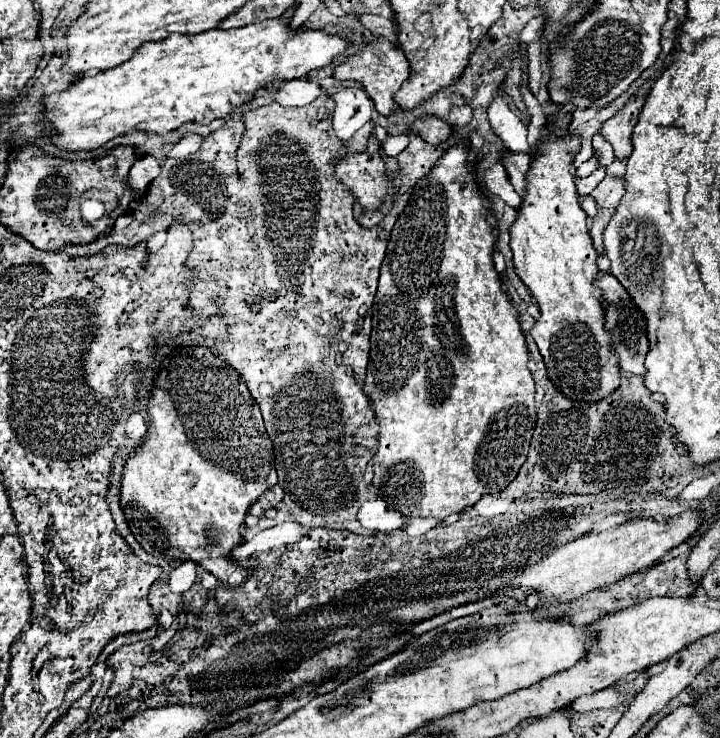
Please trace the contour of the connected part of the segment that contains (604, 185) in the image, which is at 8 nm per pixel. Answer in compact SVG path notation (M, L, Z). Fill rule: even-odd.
M605 177L595 191L591 193L597 201L599 207L607 207L607 209L615 209L621 201L621 197L625 195L625 179L623 177Z

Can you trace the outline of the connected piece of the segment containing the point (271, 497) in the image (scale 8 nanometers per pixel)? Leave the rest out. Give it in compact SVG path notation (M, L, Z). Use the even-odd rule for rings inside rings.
M275 485L275 487L267 489L267 491L257 499L257 503L249 509L249 513L255 515L255 517L263 517L265 511L271 509L271 507L275 507L281 499L283 499L283 489L281 489L279 485Z

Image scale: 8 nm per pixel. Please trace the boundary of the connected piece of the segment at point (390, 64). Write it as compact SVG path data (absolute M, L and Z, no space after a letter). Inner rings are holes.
M379 37L377 41L365 45L361 51L357 51L355 55L349 55L341 65L335 67L333 71L333 77L341 79L341 81L347 81L347 79L355 79L359 83L363 83L367 95L373 99L375 103L375 109L385 115L385 117L391 117L397 113L397 103L395 103L395 93L397 89L403 85L403 81L409 79L409 73L411 73L411 67L407 63L407 57L403 55L401 49L395 49L395 45L383 37Z

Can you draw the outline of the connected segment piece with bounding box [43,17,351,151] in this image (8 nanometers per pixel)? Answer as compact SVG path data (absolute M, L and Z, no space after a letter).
M283 17L237 27L237 29L217 27L195 35L173 33L165 41L141 45L137 53L133 53L133 57L121 63L119 67L99 71L95 75L85 73L69 89L45 97L43 103L47 105L49 111L47 121L59 133L57 137L53 137L53 143L69 151L79 151L79 149L89 151L133 129L167 133L187 121L209 123L217 117L227 117L233 109L255 99L255 91L259 91L267 83L301 79L313 69L327 67L335 57L345 53L349 45L351 43L345 37L325 33L323 29L305 29L305 31L301 31L301 27L291 29L291 25Z

